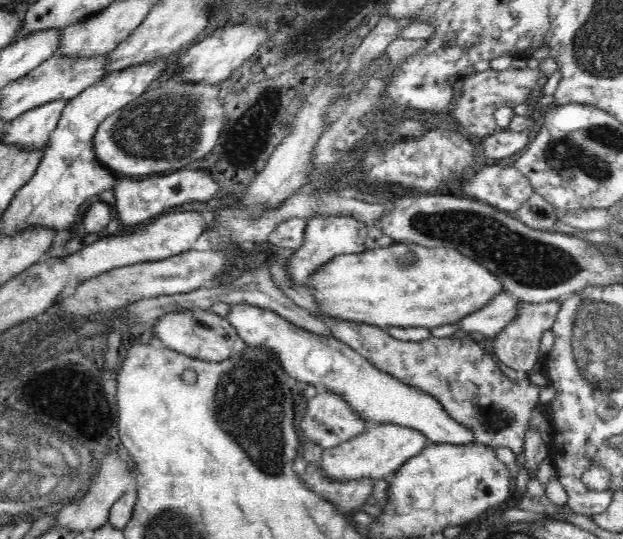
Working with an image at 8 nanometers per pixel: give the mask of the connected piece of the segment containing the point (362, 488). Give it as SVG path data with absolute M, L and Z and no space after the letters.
M310 463L307 466L305 473L300 476L305 485L342 515L360 508L366 504L370 495L373 495L375 487L373 478L332 482L324 476L324 469L320 463Z

